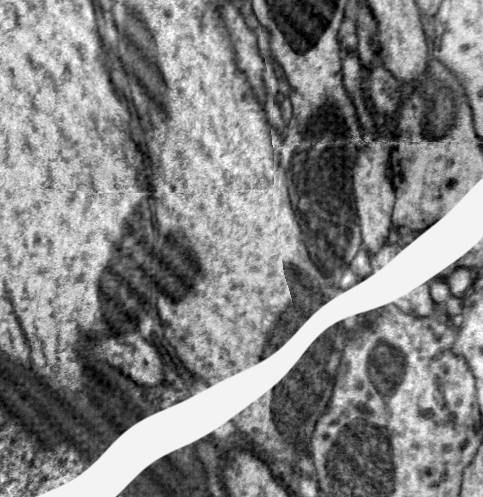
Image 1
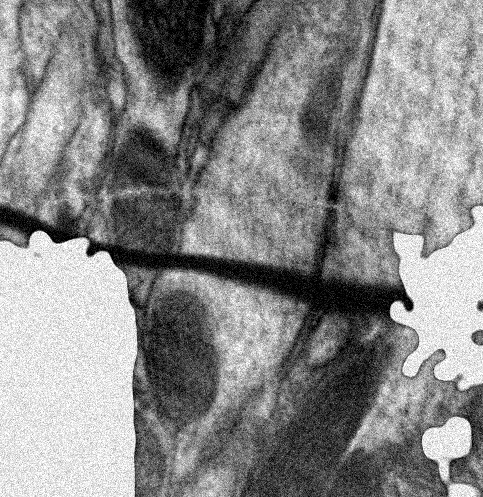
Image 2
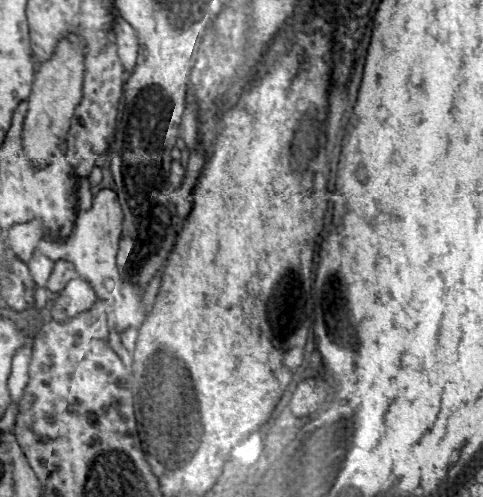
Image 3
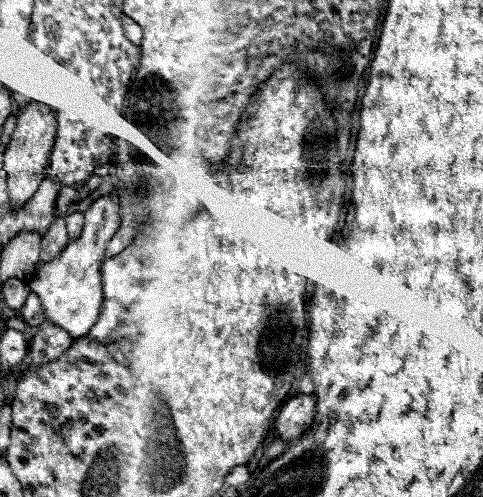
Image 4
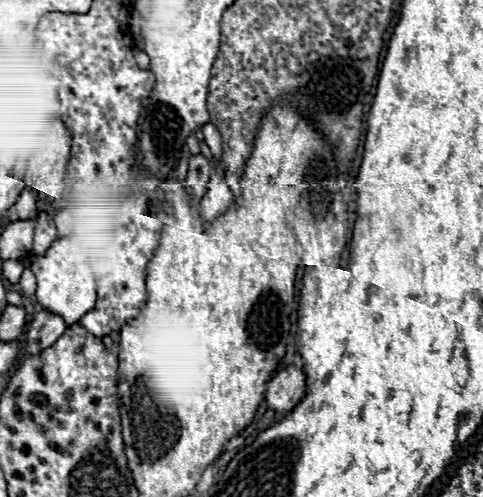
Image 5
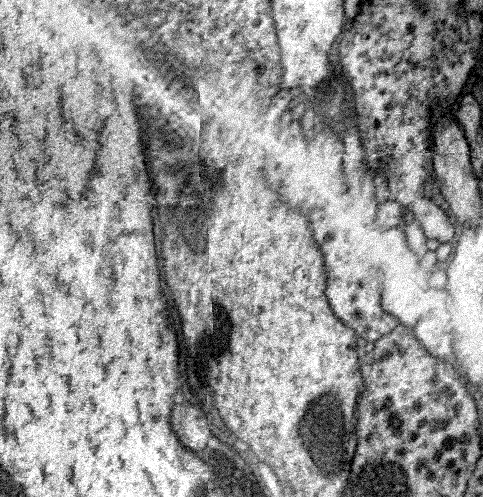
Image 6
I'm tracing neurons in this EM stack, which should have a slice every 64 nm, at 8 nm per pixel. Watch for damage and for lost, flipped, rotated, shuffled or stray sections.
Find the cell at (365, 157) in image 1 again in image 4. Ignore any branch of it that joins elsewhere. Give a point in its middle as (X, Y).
(69, 287)

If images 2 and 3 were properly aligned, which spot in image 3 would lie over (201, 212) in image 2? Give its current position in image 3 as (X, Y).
(197, 215)

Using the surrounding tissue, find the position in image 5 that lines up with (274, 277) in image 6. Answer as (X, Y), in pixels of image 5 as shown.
(200, 279)

